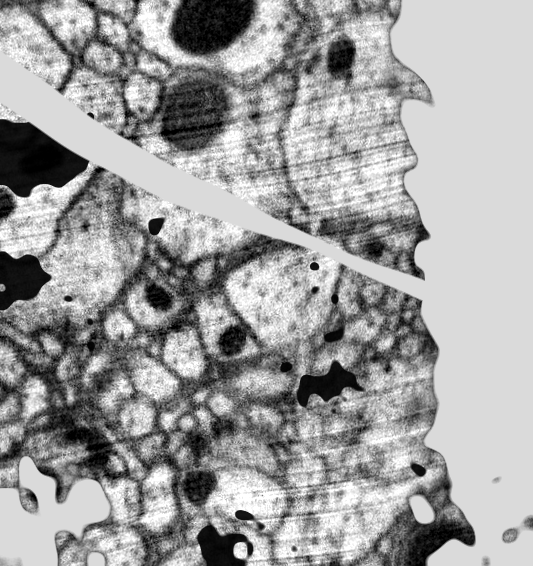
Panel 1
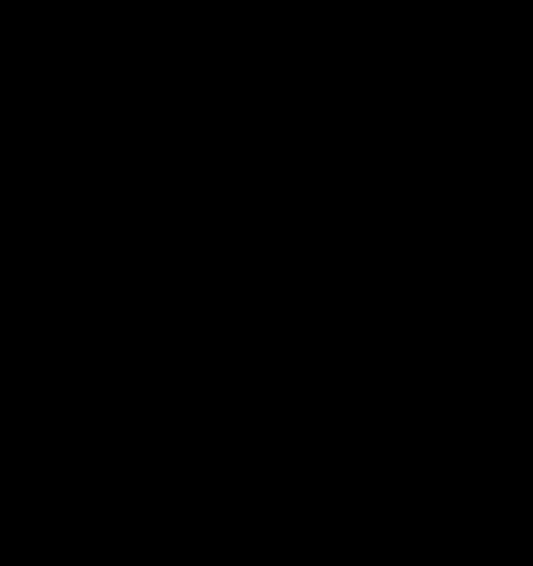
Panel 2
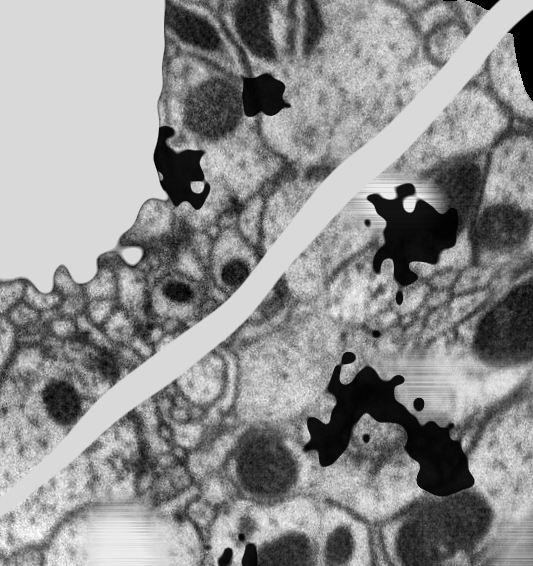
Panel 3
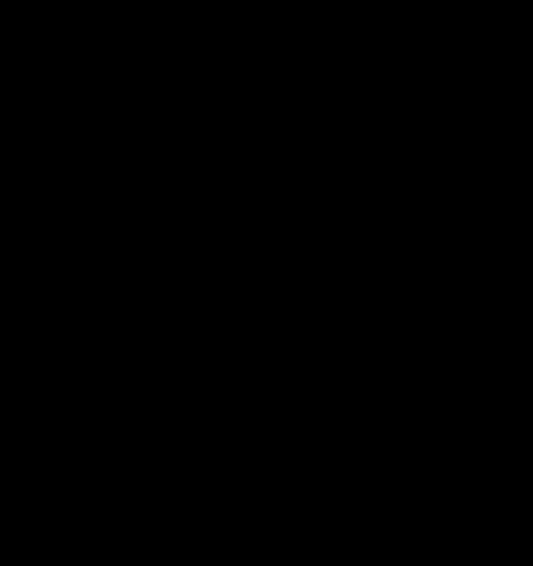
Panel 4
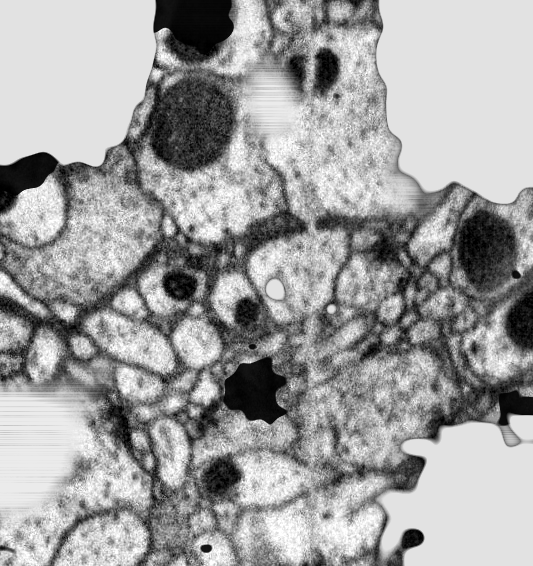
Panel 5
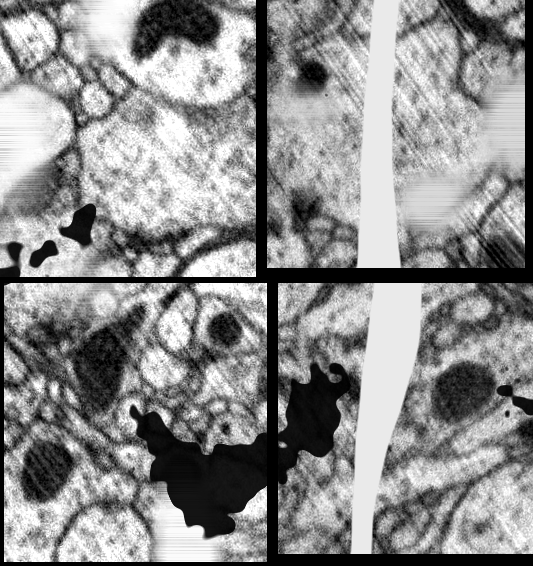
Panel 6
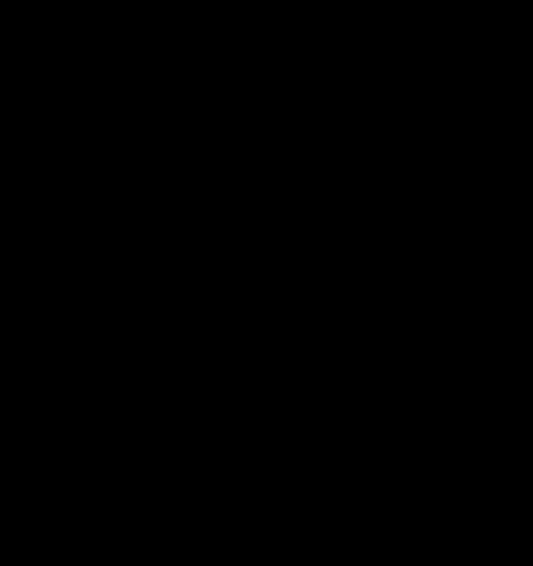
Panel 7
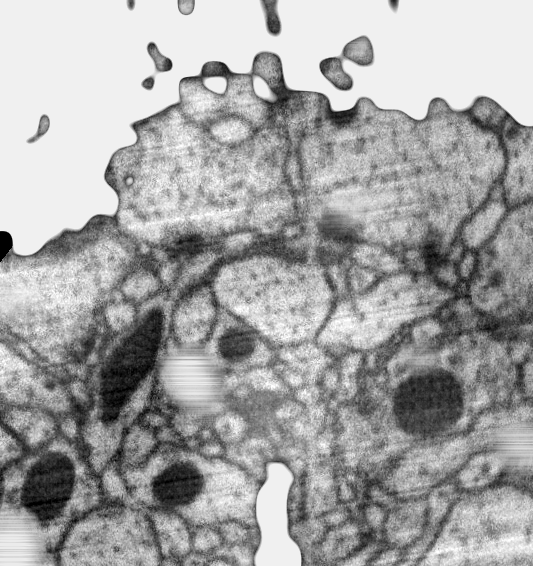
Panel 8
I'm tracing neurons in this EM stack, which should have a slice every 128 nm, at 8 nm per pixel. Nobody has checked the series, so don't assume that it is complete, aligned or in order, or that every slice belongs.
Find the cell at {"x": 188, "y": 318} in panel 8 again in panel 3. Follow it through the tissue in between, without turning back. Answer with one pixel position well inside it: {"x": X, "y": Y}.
{"x": 200, "y": 377}

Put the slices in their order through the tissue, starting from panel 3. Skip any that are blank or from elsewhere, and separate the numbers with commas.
3, 5, 1, 6, 8

